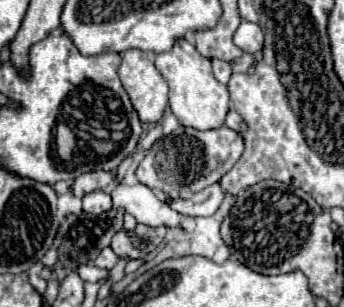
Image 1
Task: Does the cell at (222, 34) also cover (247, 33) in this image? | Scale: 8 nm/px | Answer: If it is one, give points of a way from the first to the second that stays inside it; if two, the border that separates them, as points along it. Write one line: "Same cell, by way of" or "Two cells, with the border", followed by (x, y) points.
Two cells, with the border (239, 27), (236, 30), (236, 33), (234, 34), (233, 41), (234, 44), (238, 46), (238, 48), (240, 48), (240, 50), (242, 50), (243, 53)

